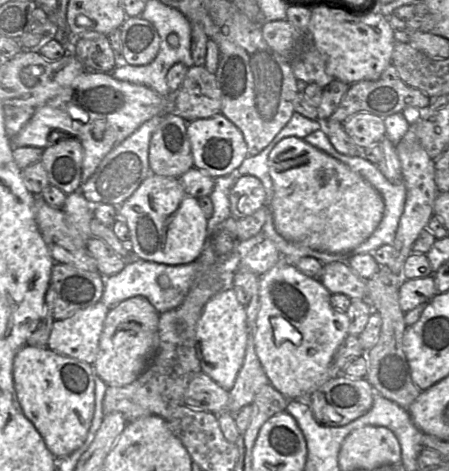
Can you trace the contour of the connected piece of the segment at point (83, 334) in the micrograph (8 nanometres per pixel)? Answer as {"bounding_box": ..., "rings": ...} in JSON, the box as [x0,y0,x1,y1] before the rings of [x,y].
{"bounding_box":[47,301,109,365],"rings":[[[99,301],[71,314],[65,319],[55,320],[47,347],[55,353],[75,358],[92,365],[98,354],[99,340],[109,310],[102,301]]]}

